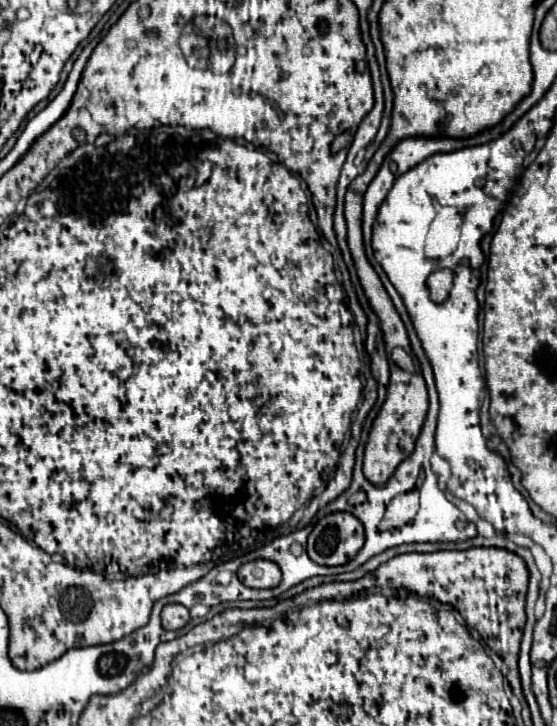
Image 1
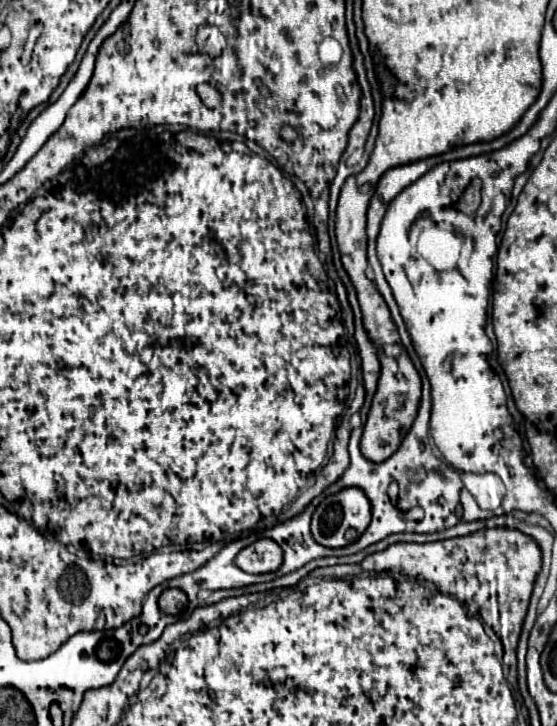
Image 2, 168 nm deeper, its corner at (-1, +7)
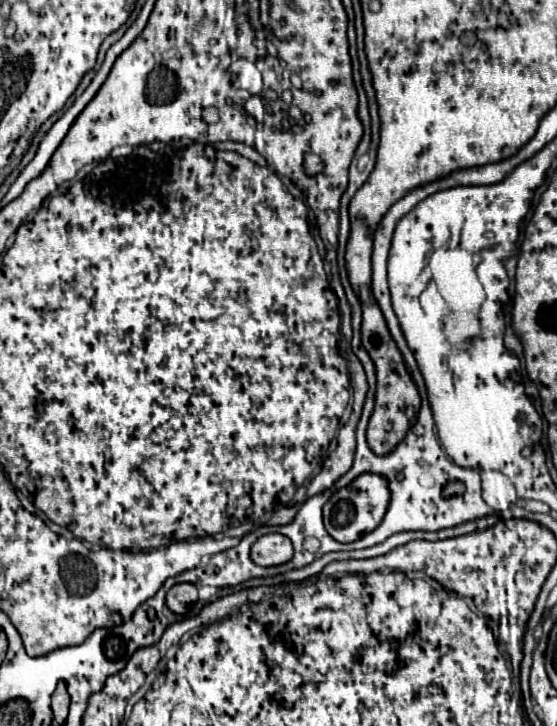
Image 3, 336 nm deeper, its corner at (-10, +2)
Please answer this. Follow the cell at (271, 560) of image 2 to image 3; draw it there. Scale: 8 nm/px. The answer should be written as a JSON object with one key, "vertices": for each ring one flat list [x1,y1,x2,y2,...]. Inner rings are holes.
{"vertices":[[274,533,274,535,264,535,254,543,250,551,250,559,262,567,274,567,290,561,292,553,294,551,292,551,290,539]]}

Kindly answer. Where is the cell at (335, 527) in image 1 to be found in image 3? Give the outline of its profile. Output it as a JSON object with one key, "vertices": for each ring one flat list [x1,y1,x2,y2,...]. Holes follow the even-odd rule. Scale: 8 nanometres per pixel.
{"vertices":[[364,473,358,479,354,479,348,487,336,491,324,505,324,527,332,539,340,543,352,543,380,525,388,501,390,501,390,489,386,479,380,475]]}

